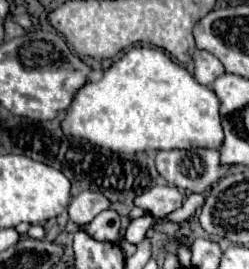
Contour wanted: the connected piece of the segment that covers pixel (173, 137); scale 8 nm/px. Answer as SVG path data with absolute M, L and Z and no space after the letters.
M132 47L118 63L104 71L100 81L86 83L74 97L62 119L64 133L84 137L116 153L160 151L160 149L220 149L224 131L220 121L220 99L210 87L200 85L180 63L174 63L164 51L152 47Z

